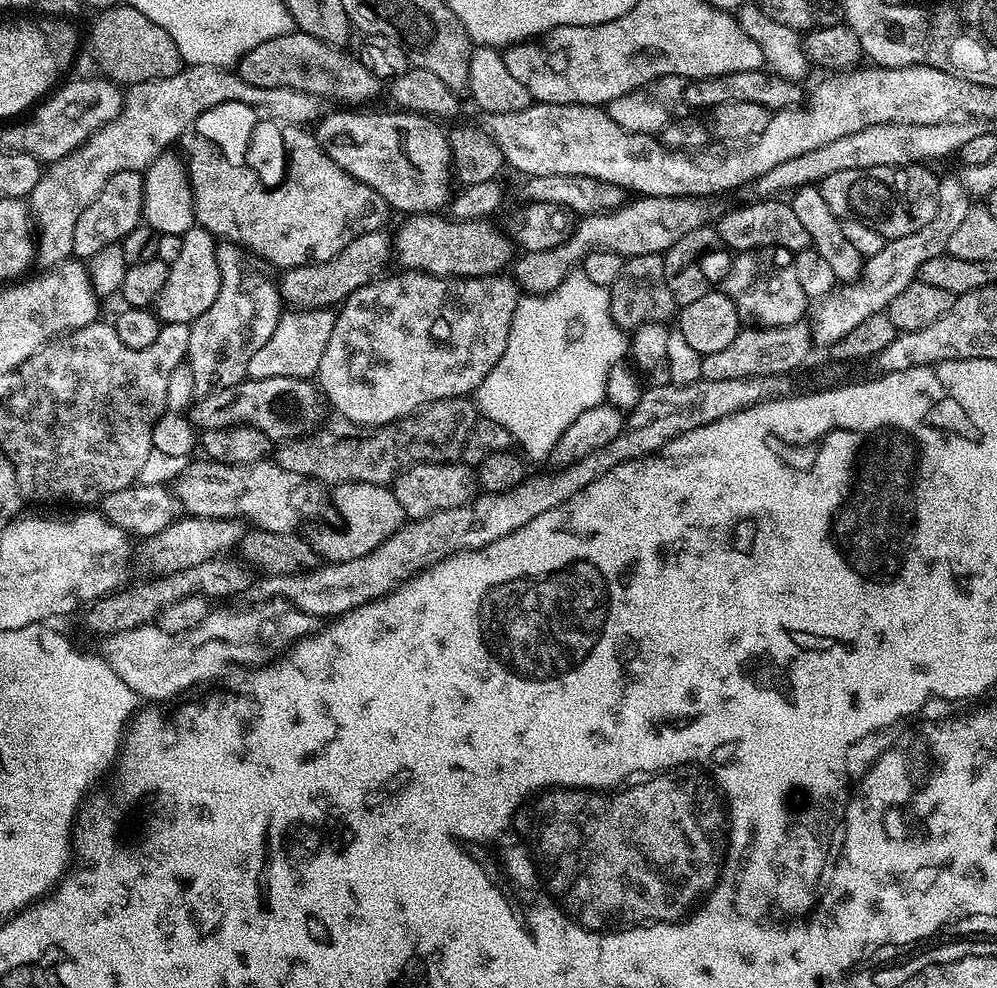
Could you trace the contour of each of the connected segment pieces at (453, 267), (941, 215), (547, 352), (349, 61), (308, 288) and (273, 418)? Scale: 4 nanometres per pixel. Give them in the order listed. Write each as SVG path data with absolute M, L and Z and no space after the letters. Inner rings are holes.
M421 214L421 215L409 215L404 221L405 224L397 230L396 236L394 232L394 260L400 263L399 267L401 269L407 270L409 272L425 272L431 276L446 276L449 278L463 278L465 276L494 276L503 273L505 269L513 263L514 260L514 245L507 235L502 234L496 228L491 228L489 221L487 219L477 219L477 220L456 220L451 219L444 214Z
M943 177L939 184L938 210L935 211L935 218L914 234L885 241L878 254L865 259L865 264L855 280L845 281L817 303L814 318L810 320L810 335L813 343L817 347L830 348L848 331L854 330L863 319L885 311L895 295L900 294L906 286L919 277L922 264L932 258L945 255L951 235L966 218L971 207L971 197L962 189L961 181L957 177Z
M574 270L554 291L548 292L544 296L521 295L518 306L514 310L514 318L510 326L510 338L506 342L506 350L502 354L502 358L498 358L494 370L490 370L490 374L486 374L486 378L474 393L474 403L479 415L485 420L498 422L499 425L510 430L510 434L515 438L515 443L519 447L524 447L524 450L522 450L523 455L529 461L531 461L530 459L547 461L552 455L558 438L562 438L562 434L566 434L566 426L570 426L570 422L574 422L574 418L578 418L578 414L582 414L582 410L590 410L594 406L605 403L607 375L610 374L612 367L625 359L626 353L629 351L629 343L630 340L626 335L625 329L619 328L612 317L609 289L597 286L595 282L590 282L590 278L586 278L586 274L582 270Z
M293 30L278 38L266 38L266 42L242 54L242 58L234 66L234 71L242 78L242 82L250 82L250 86L306 90L307 93L325 101L366 100L379 88L381 91L381 81L364 65L363 59L355 55L352 57L344 51L348 50L322 42L305 32Z
M381 230L358 234L358 238L354 238L346 250L334 254L334 258L326 262L283 269L281 276L284 277L278 280L281 301L292 310L331 309L343 304L347 296L354 294L354 290L371 284L385 271L384 266L388 260L390 262L390 236L386 233Z
M271 376L254 380L245 378L240 384L201 396L190 409L190 419L197 429L257 428L274 442L287 442L308 436L325 423L324 393L311 379L303 376Z

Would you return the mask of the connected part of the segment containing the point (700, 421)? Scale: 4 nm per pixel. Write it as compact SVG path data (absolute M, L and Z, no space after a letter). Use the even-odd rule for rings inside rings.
M751 376L726 378L723 382L701 378L689 384L669 382L645 387L640 401L627 413L624 429L618 438L614 438L614 442L606 442L606 446L594 450L594 454L586 454L586 458L578 458L573 464L552 470L556 472L546 476L529 475L509 492L480 494L454 510L442 510L421 520L405 523L393 536L386 538L382 546L370 550L370 554L362 554L362 558L350 558L350 562L337 564L324 562L312 571L295 575L273 575L271 591L281 594L317 618L335 618L353 612L363 604L371 604L396 591L404 581L411 580L425 568L442 562L448 556L476 552L498 538L506 538L514 530L526 526L526 522L534 522L538 514L546 514L546 510L562 506L562 502L574 498L578 490L586 490L590 482L602 478L602 474L614 470L614 466L649 456L666 446L666 442L690 430L698 430L698 426L718 422L738 410L746 410L767 400L779 400L786 392L784 382L784 376Z

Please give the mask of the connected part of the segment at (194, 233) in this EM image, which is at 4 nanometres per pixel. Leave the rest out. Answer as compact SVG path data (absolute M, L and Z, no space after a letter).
M193 226L183 235L182 251L178 259L168 265L166 286L162 286L162 294L154 305L154 311L164 324L191 325L210 306L214 306L214 298L218 298L220 285L220 267L218 266L217 237L207 232L205 228Z

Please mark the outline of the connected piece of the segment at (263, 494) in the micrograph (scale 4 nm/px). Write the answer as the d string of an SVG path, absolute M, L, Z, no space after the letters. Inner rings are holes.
M200 458L197 464L189 463L178 477L177 493L182 499L182 508L189 516L206 516L212 518L234 516L253 520L252 524L272 532L293 532L300 530L304 520L316 520L319 516L328 516L334 512L330 492L321 481L294 474L281 464L271 459L259 460L256 464L219 464L217 460Z

